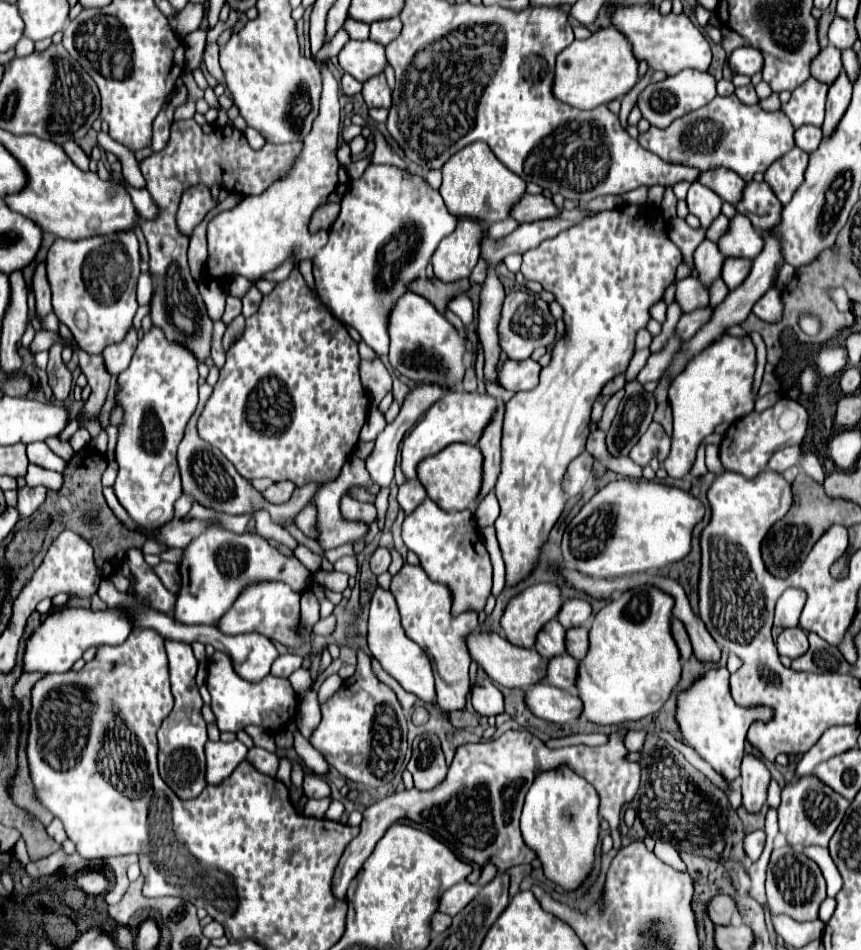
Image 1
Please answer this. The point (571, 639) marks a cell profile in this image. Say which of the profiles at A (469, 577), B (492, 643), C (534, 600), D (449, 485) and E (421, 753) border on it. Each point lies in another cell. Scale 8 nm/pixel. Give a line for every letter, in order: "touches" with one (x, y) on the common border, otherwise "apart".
A: apart
B: apart
C: apart
D: apart
E: apart

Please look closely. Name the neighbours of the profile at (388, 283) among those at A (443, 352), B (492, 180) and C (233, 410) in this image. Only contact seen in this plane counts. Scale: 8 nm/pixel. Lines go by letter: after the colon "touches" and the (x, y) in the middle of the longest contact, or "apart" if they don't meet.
A: touches (385, 322)
B: touches (445, 205)
C: touches (329, 309)

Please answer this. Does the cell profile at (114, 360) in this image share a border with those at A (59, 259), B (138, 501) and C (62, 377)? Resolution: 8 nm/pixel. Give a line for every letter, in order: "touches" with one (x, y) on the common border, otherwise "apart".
A: touches (116, 341)
B: touches (131, 359)
C: apart

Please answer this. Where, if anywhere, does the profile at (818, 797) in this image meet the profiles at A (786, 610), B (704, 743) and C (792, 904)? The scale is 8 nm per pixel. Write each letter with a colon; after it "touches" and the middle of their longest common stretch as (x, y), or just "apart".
A: apart
B: apart
C: touches (792, 846)

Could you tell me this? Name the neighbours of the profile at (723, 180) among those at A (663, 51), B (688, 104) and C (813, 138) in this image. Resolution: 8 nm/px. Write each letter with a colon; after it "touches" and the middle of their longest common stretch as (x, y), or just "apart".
A: apart
B: apart
C: apart

